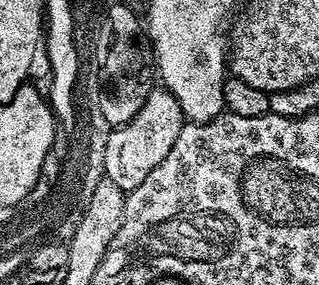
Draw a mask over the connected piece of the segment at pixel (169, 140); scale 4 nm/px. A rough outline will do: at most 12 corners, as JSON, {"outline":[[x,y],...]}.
{"outline":[[156,86],[109,132],[106,179],[136,189],[169,154],[184,123]]}

